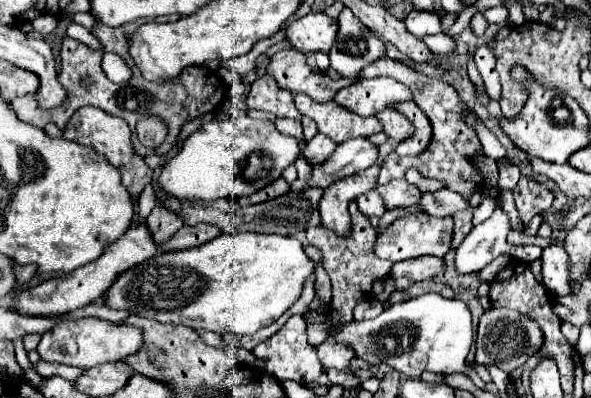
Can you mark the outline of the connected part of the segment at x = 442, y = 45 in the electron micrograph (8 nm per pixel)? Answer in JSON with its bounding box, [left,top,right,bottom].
[423,33,455,57]

